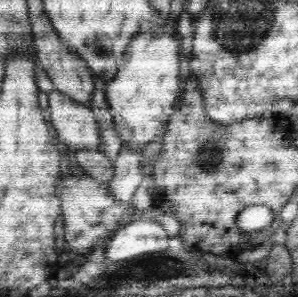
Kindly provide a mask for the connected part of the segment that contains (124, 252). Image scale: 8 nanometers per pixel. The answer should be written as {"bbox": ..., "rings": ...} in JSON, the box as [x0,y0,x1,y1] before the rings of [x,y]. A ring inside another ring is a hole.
{"bbox":[104,215,170,263],"rings":[[[143,215],[139,221],[119,229],[110,238],[104,250],[106,262],[115,263],[121,260],[159,252],[169,248],[170,237],[151,217]]]}

